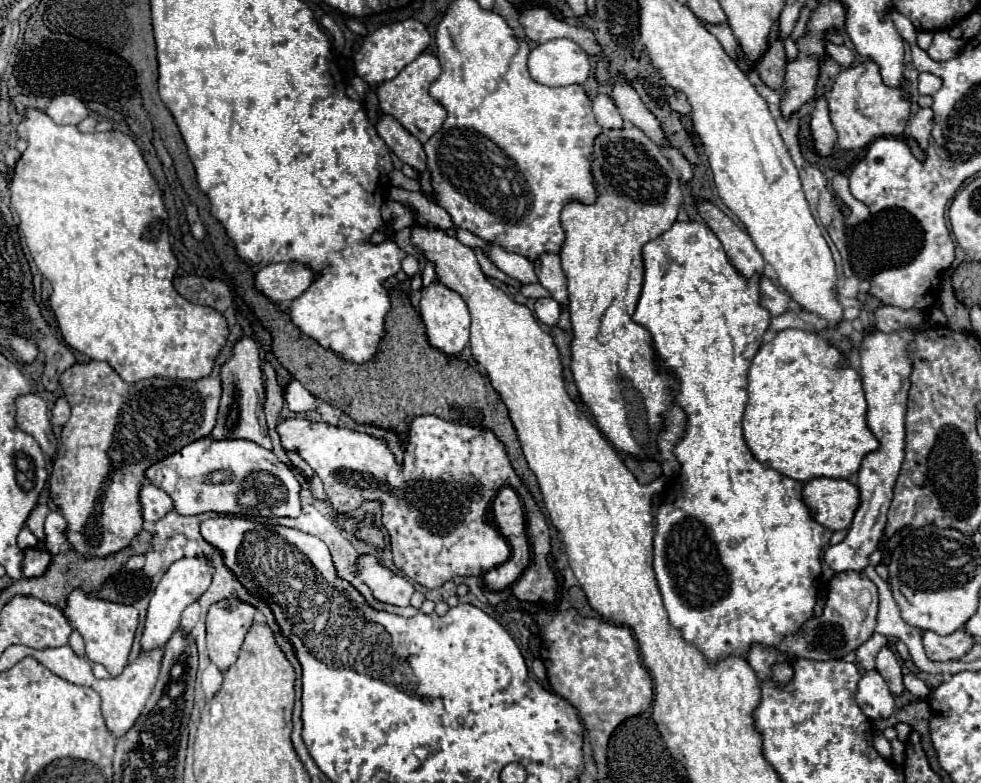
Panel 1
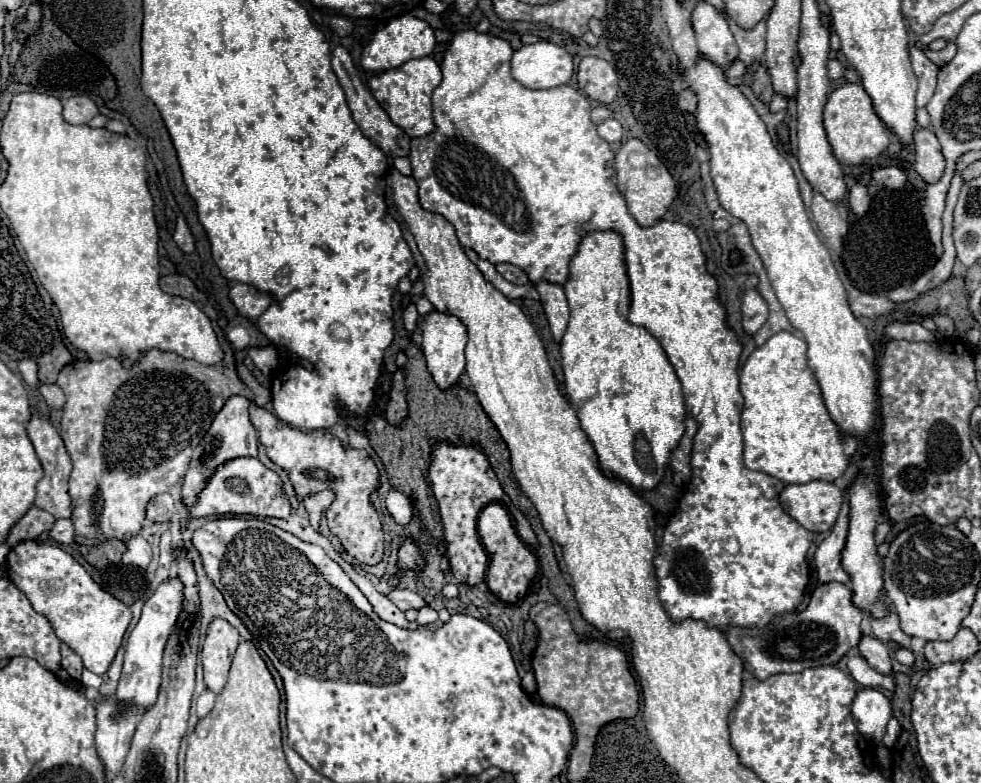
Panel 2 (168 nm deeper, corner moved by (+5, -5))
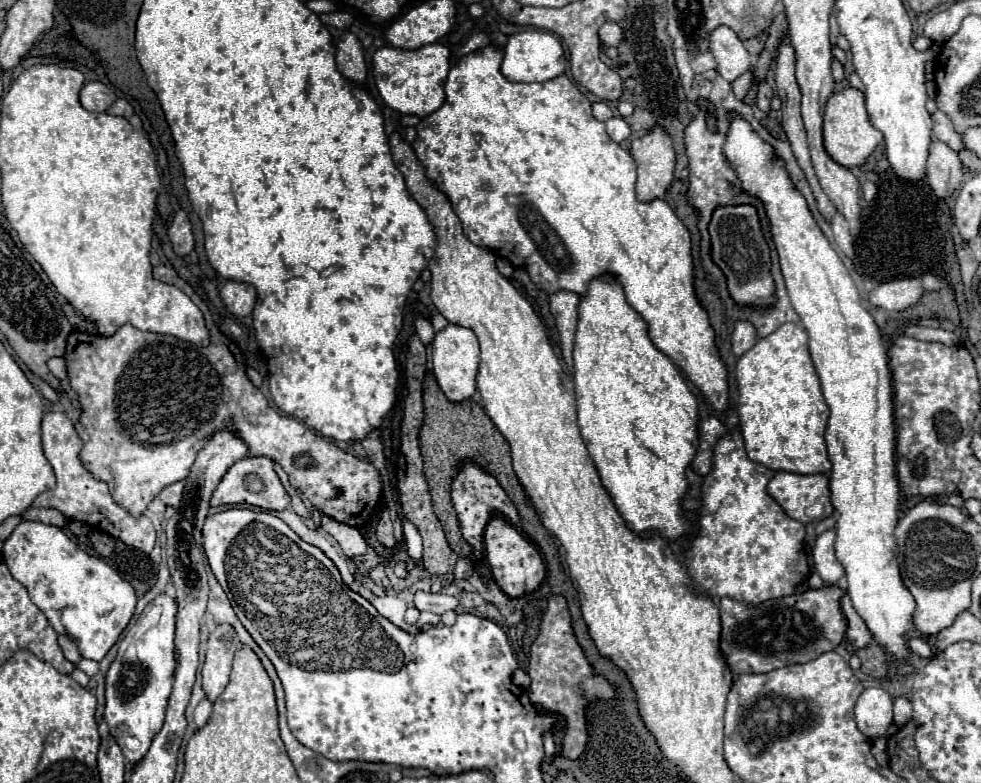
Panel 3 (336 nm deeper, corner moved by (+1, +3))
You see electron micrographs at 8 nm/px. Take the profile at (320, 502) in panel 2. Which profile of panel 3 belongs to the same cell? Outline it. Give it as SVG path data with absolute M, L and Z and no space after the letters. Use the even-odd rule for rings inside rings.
M319 512L319 516L321 516L321 530L331 534L339 542L341 550L345 552L345 556L353 558L353 556L363 554L367 550L367 540L359 532L359 528L351 528L347 524L339 524L339 522L331 520L329 516L325 516L323 512Z

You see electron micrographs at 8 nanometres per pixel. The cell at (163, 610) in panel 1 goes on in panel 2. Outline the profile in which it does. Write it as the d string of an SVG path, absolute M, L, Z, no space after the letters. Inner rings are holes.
M165 580L155 594L145 602L141 620L137 626L131 630L127 646L125 646L125 660L123 660L123 670L119 678L119 686L115 690L115 698L119 704L125 706L141 706L141 708L151 708L157 702L159 696L159 686L161 686L161 658L163 658L163 648L165 642L177 622L177 616L181 612L183 604L183 584L175 580Z

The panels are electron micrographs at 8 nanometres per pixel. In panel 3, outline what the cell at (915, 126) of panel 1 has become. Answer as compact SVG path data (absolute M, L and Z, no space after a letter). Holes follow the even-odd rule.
M933 140L929 146L927 160L927 182L939 198L949 198L951 192L961 184L963 170L957 152L953 152L945 142Z

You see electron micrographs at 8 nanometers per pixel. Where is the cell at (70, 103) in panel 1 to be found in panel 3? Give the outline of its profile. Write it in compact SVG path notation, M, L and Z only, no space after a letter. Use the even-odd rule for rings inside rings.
M87 82L79 92L79 102L89 112L105 112L115 102L115 92L101 82Z

